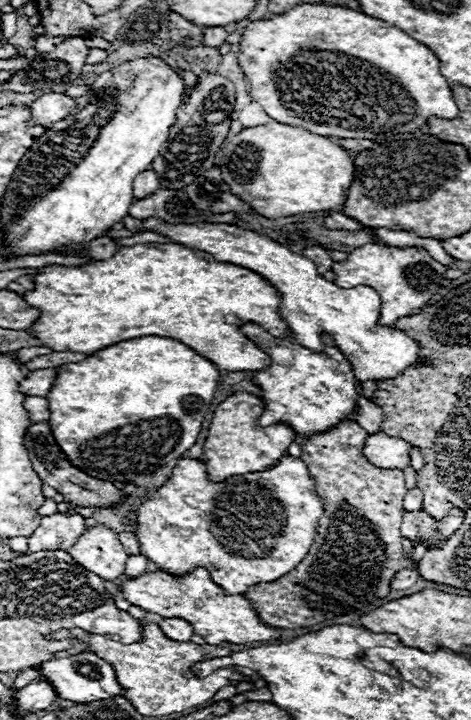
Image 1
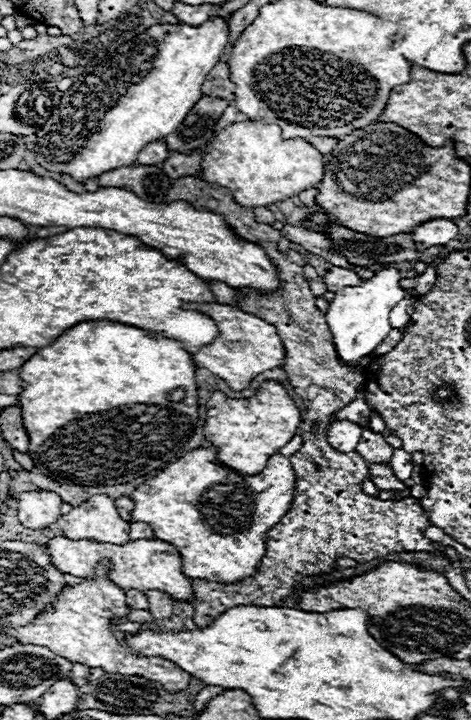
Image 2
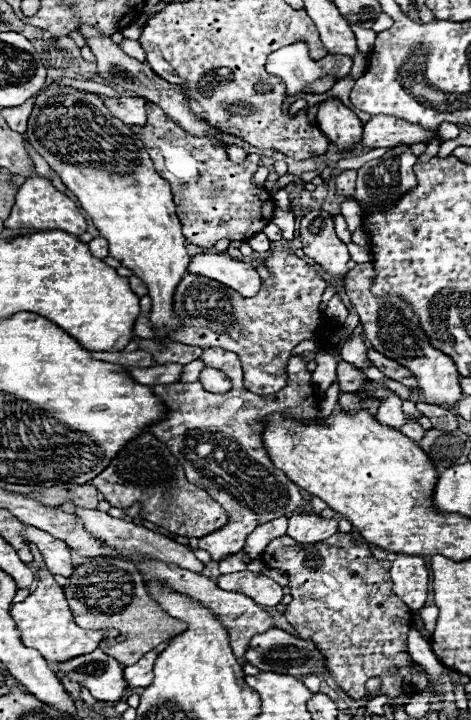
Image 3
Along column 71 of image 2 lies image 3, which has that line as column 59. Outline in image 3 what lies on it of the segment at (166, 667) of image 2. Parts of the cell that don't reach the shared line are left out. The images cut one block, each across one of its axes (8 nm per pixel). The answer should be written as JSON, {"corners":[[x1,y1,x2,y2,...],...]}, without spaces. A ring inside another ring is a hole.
{"corners":[[40,564,36,570,38,586,36,590,20,604,14,604,10,608,10,614,16,622,16,630,20,632,20,640,24,646,38,650,48,662,64,662,66,658,76,658,82,654,90,654,98,648,100,640,118,636,116,630,82,630,74,624,74,616,68,608,64,590,60,584,54,582,52,574]]}

